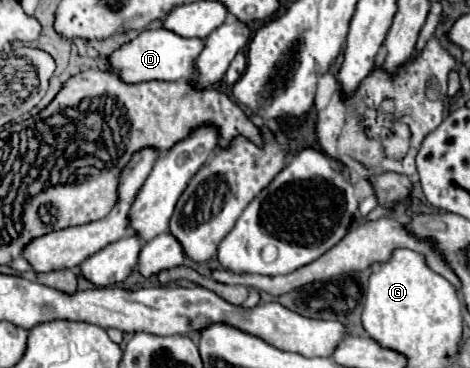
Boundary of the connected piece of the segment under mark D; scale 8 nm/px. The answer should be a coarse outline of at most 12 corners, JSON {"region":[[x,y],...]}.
{"region":[[164,27],[110,55],[126,83],[188,81],[202,39]]}

